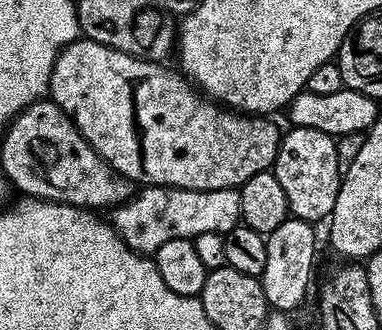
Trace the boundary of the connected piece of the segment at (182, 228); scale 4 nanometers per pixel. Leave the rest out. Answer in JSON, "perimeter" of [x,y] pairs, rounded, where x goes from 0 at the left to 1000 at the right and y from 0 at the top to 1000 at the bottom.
{"perimeter":[[[374,564],[348,603],[314,615],[285,642],[283,673],[298,703],[364,773],[401,776],[419,742],[463,724],[510,724],[524,706],[594,712],[634,661],[628,576],[545,573],[495,579],[469,567]]]}

